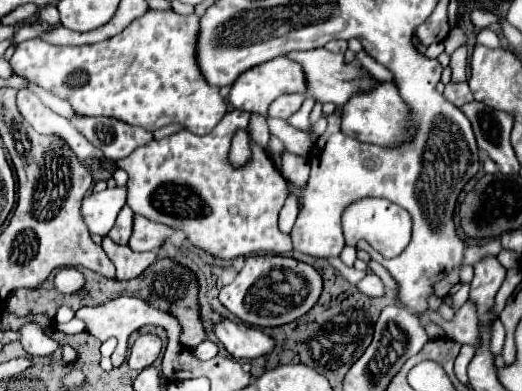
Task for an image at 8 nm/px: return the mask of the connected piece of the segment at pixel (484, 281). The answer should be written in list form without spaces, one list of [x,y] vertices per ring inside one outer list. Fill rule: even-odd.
[[[486,256],[474,264],[474,280],[470,284],[470,298],[478,306],[478,320],[486,326],[494,316],[486,314],[494,304],[494,296],[506,276],[506,268],[496,256]]]

